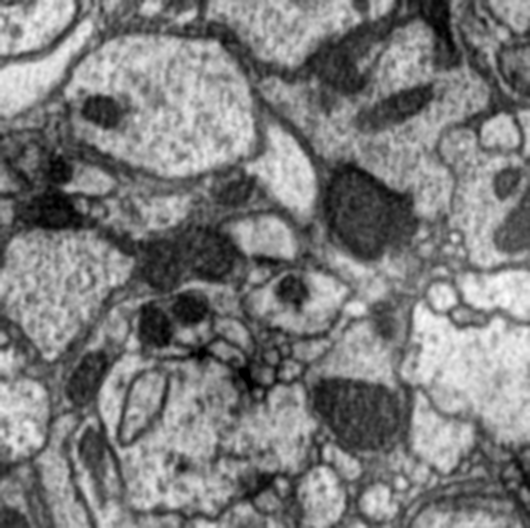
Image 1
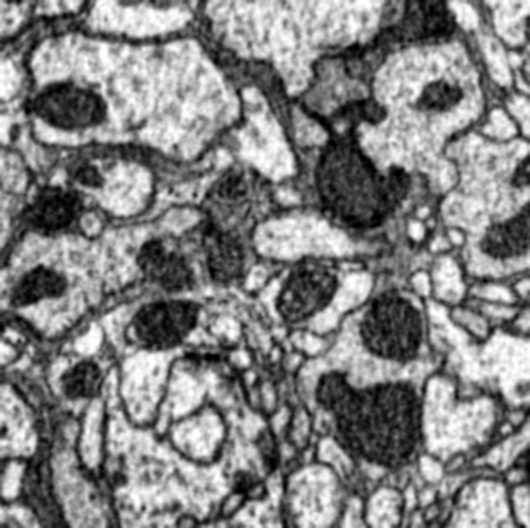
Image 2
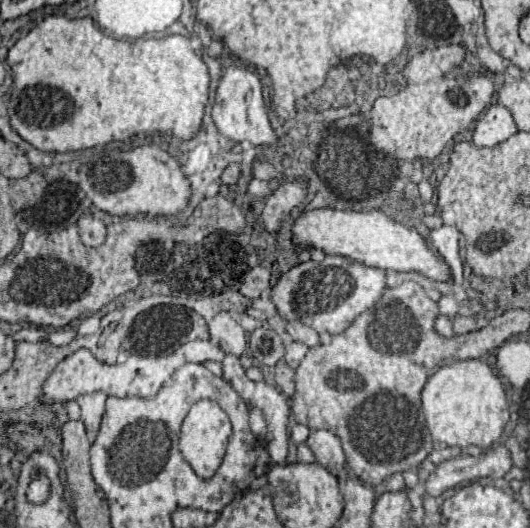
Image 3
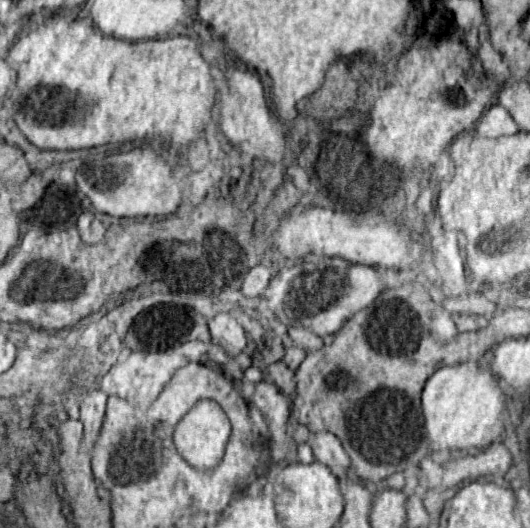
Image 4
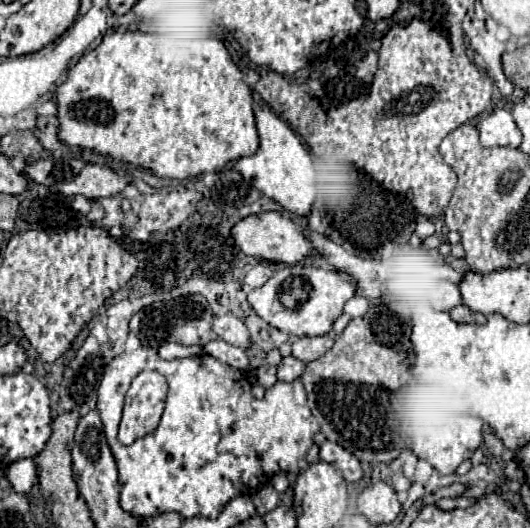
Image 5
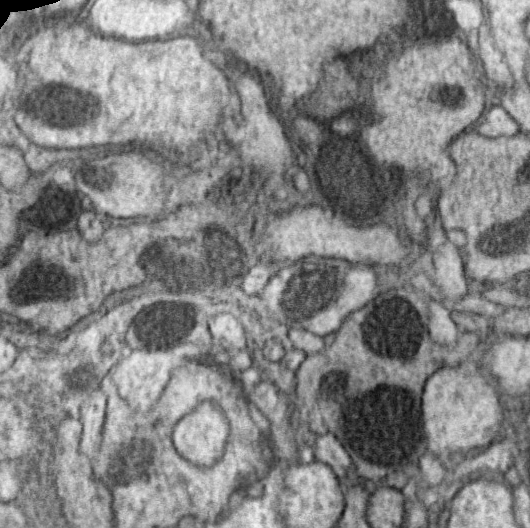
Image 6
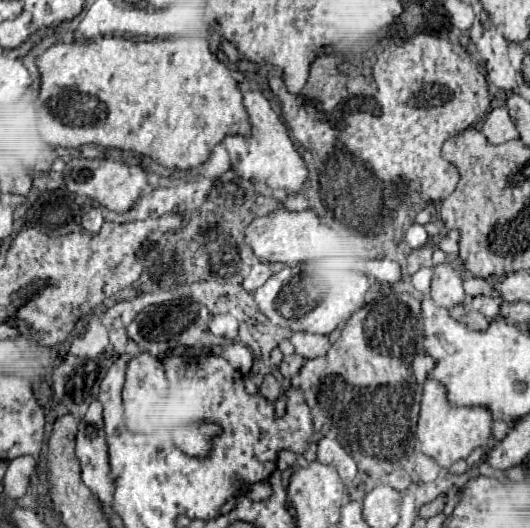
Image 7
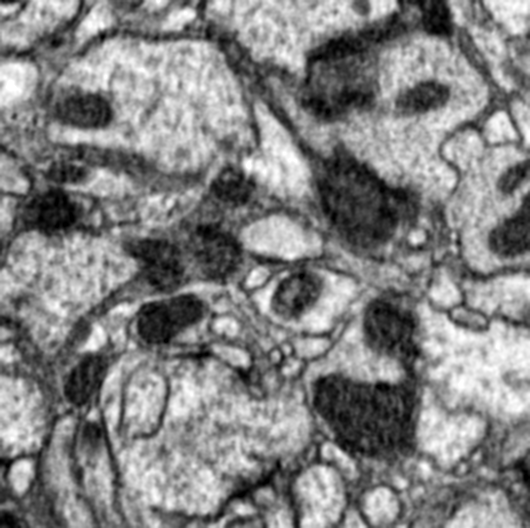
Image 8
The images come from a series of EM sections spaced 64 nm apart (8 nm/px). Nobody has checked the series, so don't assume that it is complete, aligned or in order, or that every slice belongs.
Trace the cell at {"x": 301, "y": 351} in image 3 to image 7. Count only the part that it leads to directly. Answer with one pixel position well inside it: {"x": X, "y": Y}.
{"x": 290, "y": 366}

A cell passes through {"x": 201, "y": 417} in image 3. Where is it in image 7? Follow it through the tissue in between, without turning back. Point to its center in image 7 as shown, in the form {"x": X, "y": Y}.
{"x": 195, "y": 439}

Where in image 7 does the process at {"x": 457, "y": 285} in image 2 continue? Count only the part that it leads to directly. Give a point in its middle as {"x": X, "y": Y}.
{"x": 448, "y": 289}

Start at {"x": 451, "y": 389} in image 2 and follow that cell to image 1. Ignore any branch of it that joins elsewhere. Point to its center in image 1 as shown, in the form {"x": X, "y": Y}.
{"x": 442, "y": 443}

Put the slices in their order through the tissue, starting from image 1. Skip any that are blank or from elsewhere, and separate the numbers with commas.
1, 5, 8, 7, 2, 6, 4, 3

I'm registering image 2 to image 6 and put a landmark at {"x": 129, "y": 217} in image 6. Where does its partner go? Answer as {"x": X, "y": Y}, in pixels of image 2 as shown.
{"x": 129, "y": 217}

